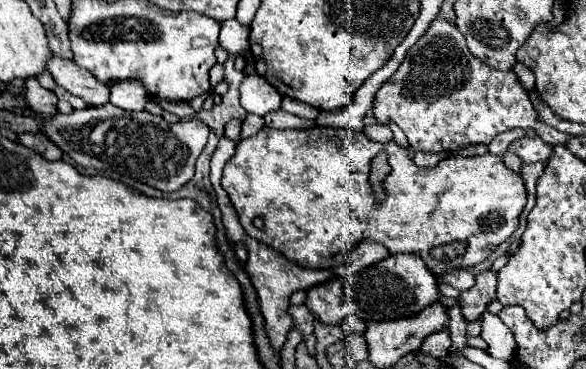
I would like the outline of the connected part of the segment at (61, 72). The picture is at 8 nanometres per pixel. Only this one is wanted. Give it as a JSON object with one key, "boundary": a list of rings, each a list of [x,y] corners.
{"boundary":[[[51,53],[51,59],[47,61],[47,71],[53,75],[57,85],[61,85],[71,95],[81,97],[89,105],[107,103],[109,87],[99,85],[99,81],[95,81],[95,77],[87,73],[87,69],[81,69],[71,59],[63,59],[57,53]]]}

